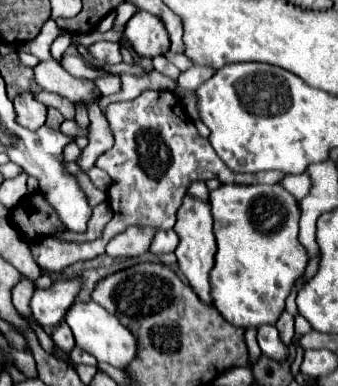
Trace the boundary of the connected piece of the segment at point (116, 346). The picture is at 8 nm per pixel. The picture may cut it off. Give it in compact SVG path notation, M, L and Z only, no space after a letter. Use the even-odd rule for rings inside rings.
M75 302L63 316L63 322L69 324L75 344L79 348L83 348L85 352L93 354L99 362L107 362L113 364L115 368L125 370L129 366L129 362L135 358L137 352L137 340L135 336L115 318L111 316L105 308L101 308L95 302Z

